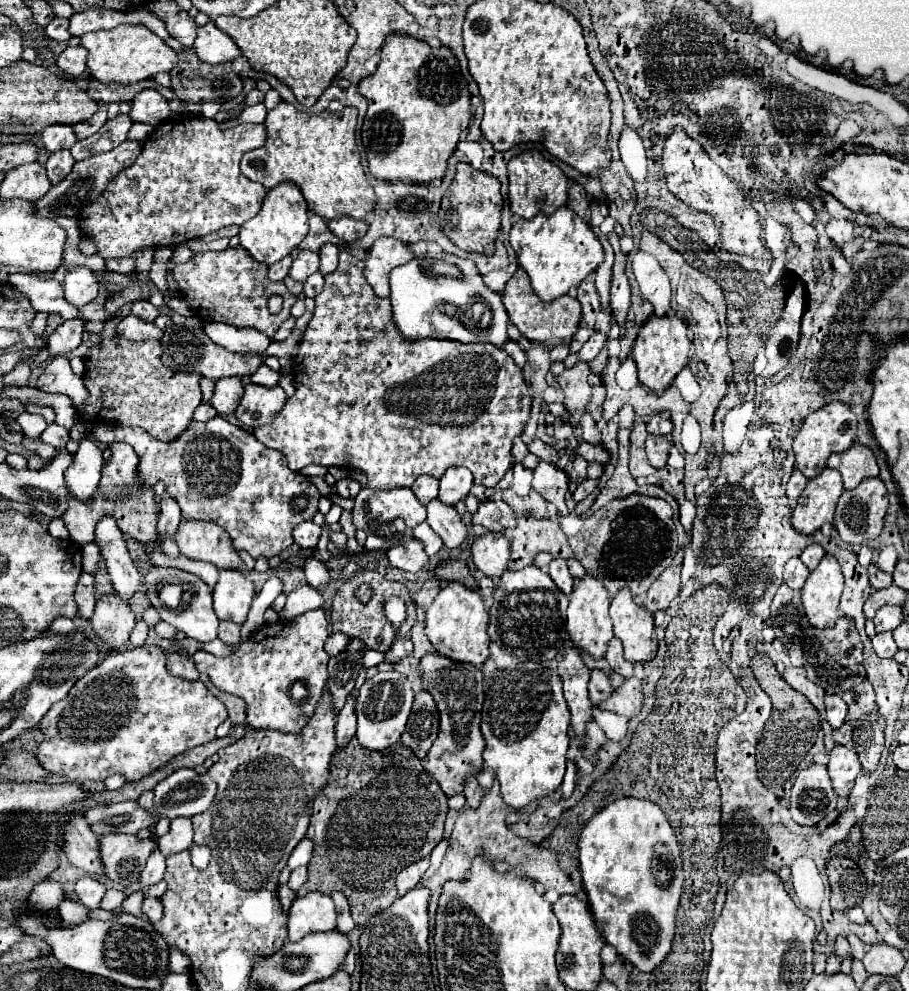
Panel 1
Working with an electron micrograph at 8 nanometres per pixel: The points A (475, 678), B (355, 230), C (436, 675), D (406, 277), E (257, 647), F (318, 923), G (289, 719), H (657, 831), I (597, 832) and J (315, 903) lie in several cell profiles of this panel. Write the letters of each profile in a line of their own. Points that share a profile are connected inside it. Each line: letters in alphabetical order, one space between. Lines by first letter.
A C
B
D
E G
F J
H I

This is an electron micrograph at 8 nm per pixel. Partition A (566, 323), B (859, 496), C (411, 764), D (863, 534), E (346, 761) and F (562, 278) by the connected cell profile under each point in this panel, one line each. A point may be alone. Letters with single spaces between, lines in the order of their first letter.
A
B D
C E
F

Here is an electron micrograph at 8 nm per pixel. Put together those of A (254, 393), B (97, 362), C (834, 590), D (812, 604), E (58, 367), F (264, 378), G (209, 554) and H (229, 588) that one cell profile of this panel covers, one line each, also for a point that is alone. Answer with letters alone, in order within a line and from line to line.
A
B
C D
E
F
G
H

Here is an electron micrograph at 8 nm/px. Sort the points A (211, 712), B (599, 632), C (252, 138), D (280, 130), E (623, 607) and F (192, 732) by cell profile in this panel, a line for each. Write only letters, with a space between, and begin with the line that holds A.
A F
B
C
D
E

